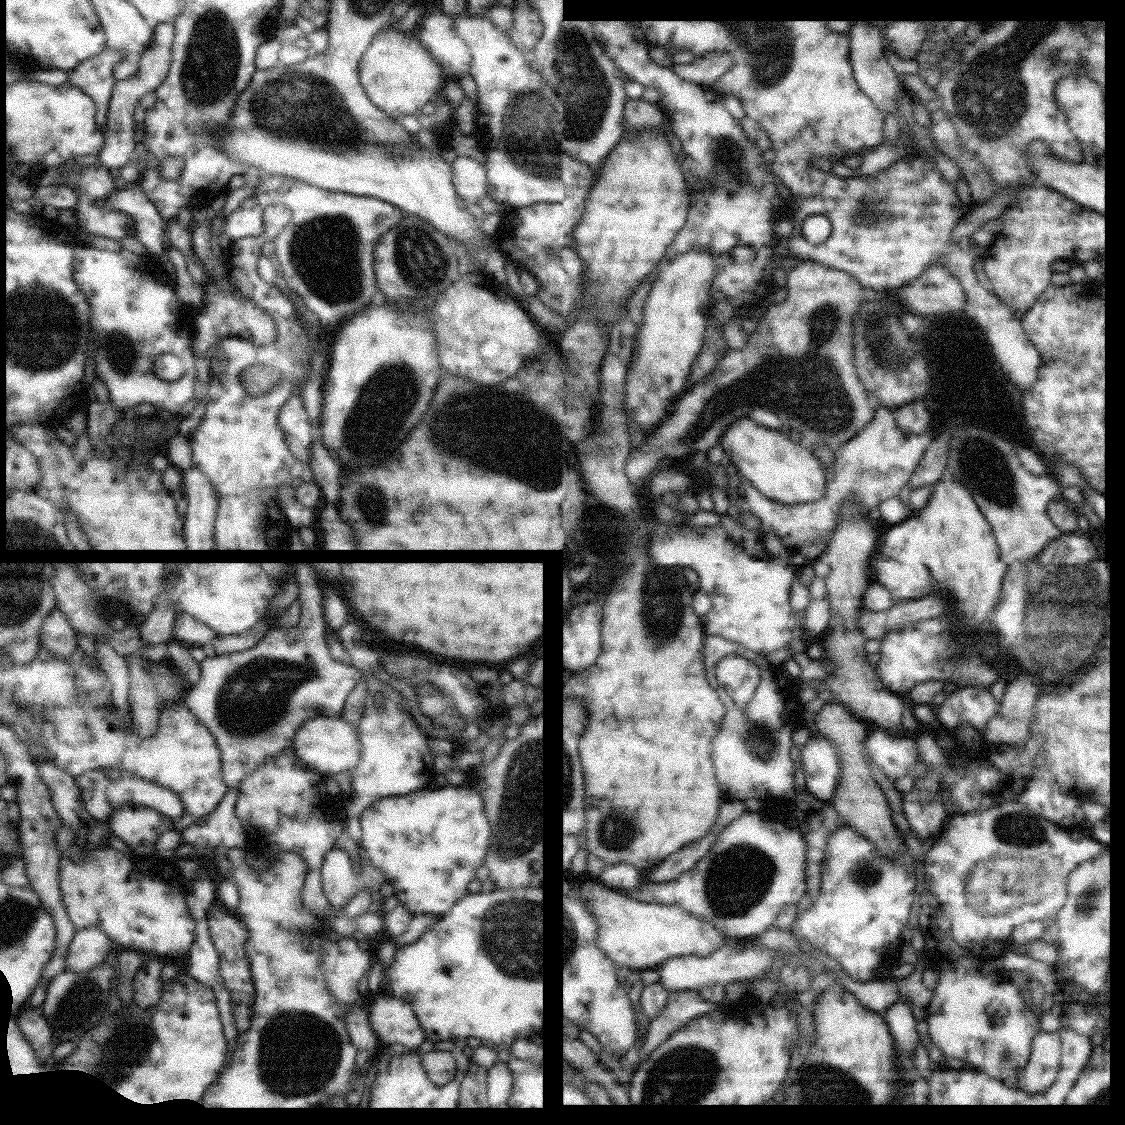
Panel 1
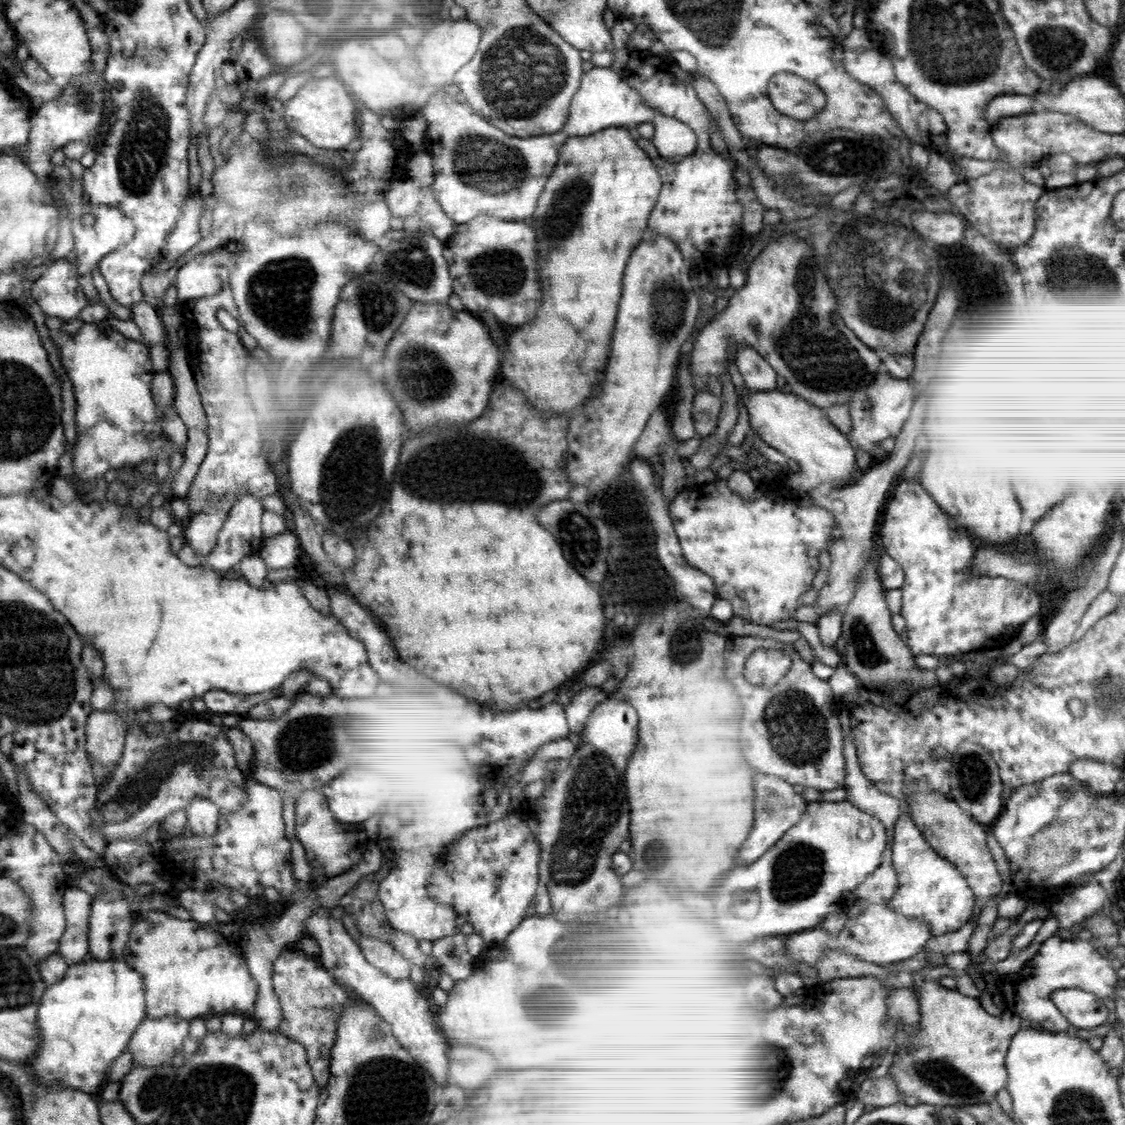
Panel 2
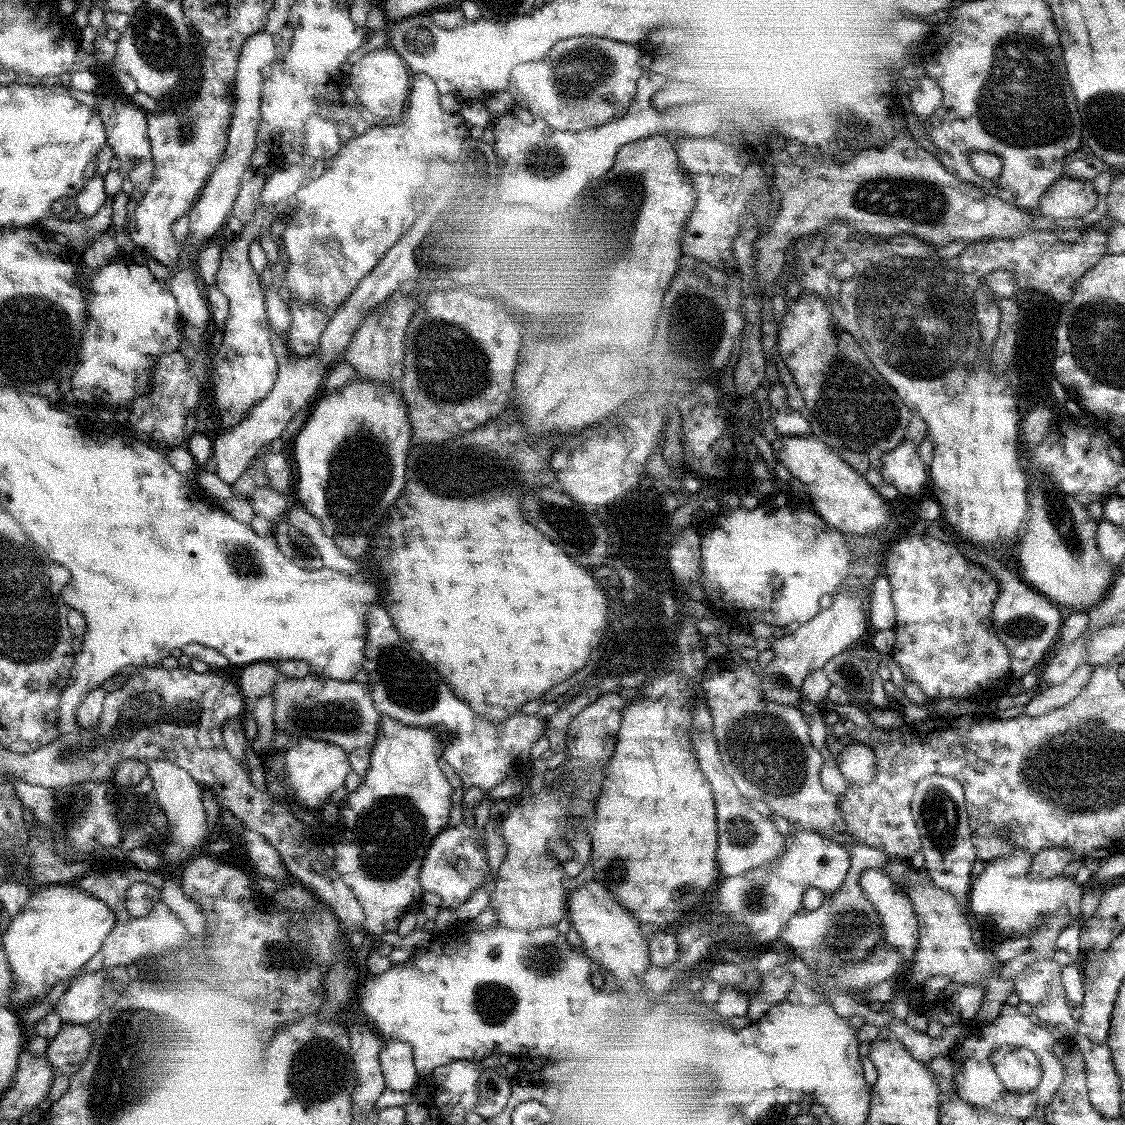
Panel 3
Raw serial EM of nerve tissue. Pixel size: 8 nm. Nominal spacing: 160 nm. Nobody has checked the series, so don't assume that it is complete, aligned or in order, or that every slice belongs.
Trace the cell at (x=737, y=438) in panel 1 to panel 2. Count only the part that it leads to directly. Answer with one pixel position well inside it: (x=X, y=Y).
(x=797, y=429)

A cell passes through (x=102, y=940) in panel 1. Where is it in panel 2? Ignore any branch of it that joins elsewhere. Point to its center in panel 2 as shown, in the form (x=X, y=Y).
(x=158, y=1041)

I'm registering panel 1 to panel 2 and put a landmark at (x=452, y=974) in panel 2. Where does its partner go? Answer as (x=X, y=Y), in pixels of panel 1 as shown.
(x=380, y=938)

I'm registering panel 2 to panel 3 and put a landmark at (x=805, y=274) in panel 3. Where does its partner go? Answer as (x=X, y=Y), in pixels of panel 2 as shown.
(x=766, y=245)

